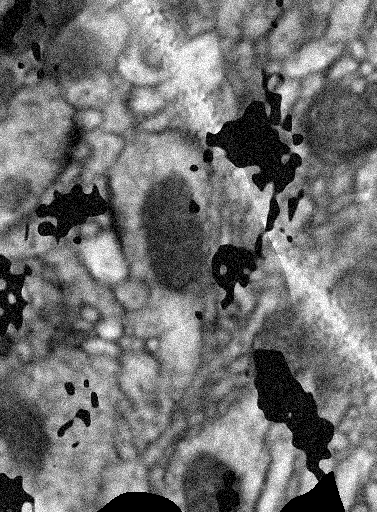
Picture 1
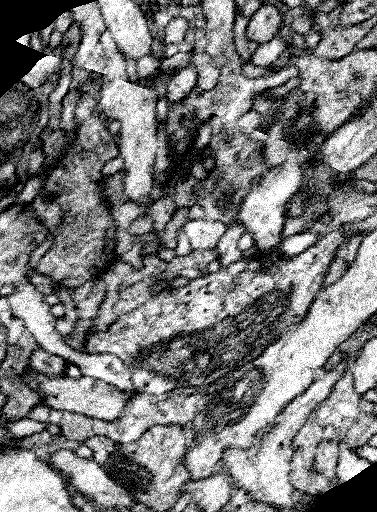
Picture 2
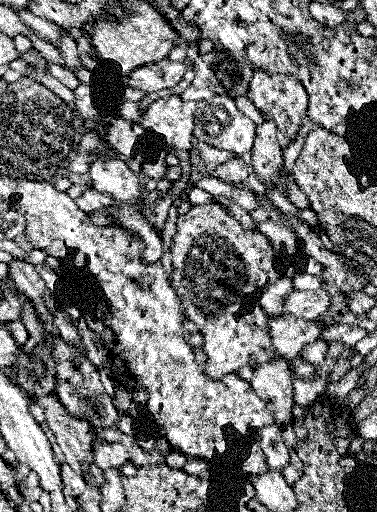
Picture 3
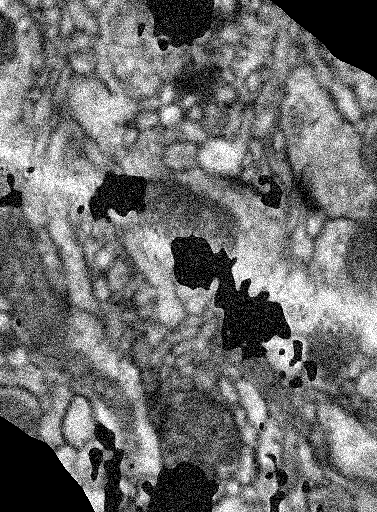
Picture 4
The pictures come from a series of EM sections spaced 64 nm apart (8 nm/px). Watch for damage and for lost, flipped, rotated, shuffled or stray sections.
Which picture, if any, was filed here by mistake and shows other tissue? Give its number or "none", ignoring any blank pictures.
2

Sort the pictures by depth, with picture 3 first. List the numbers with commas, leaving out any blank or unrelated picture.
3, 1, 4

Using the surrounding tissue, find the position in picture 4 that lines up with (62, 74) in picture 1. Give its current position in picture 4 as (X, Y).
(366, 235)

